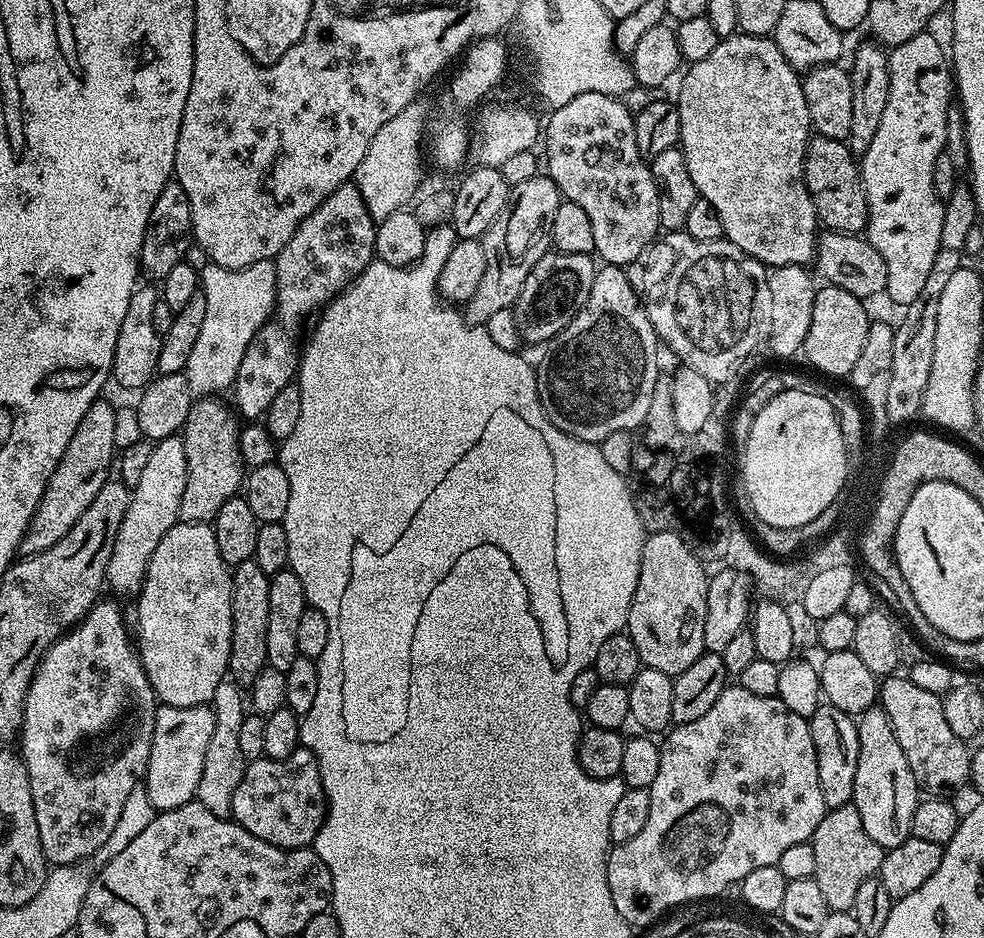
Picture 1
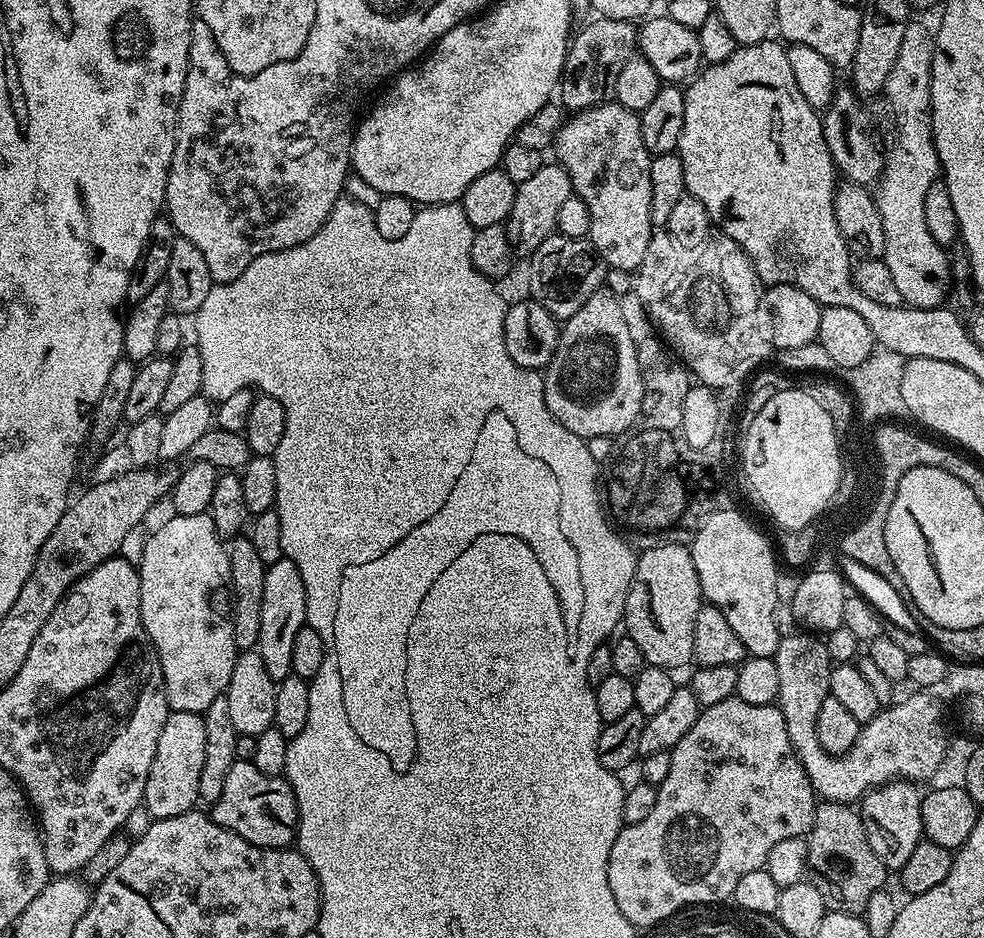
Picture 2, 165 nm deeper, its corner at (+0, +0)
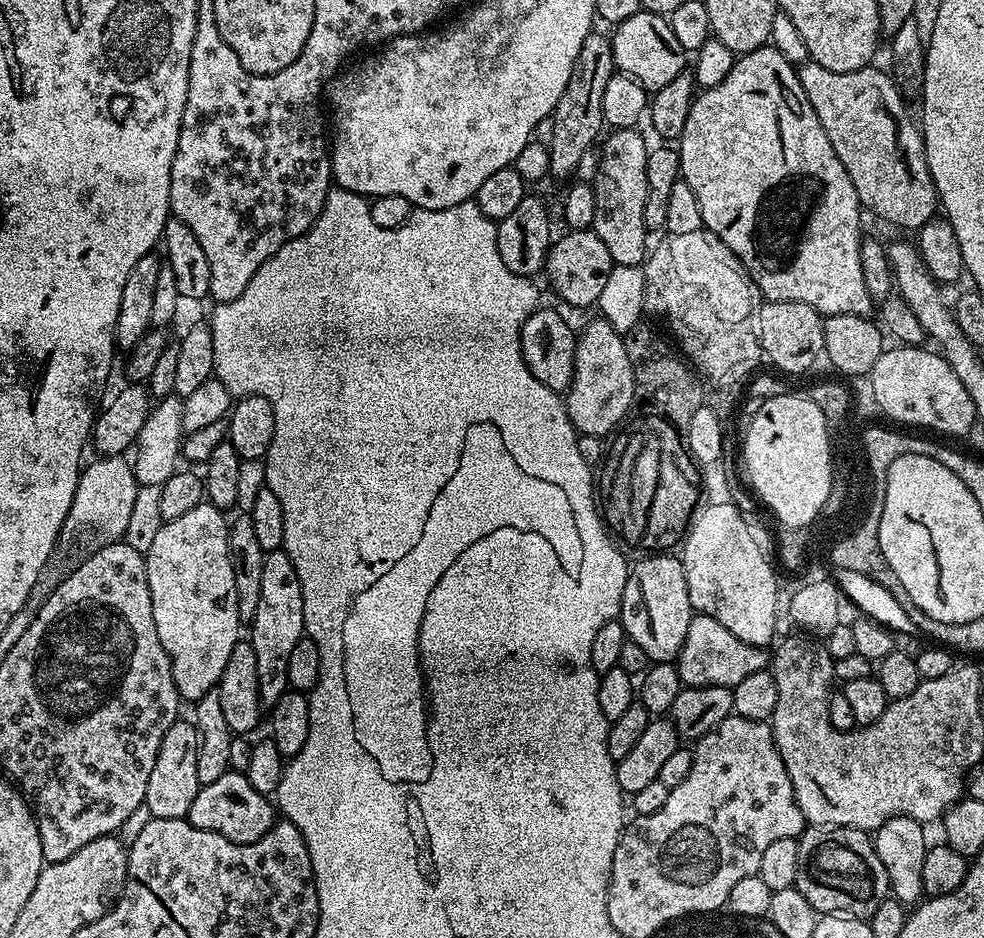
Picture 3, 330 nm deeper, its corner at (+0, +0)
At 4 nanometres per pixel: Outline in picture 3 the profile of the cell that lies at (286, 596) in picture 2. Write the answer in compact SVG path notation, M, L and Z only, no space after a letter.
M283 550L269 552L264 557L262 566L262 590L258 594L258 610L254 614L250 625L250 639L254 646L254 654L258 657L258 690L260 703L271 706L282 698L284 692L289 691L286 662L290 662L290 650L294 650L294 642L298 642L304 635L304 615L302 614L302 586L298 582L298 574L294 570L294 562Z

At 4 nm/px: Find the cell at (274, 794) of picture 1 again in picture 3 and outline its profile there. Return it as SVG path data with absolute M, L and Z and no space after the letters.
M229 770L215 782L200 785L194 802L190 802L190 810L186 818L194 826L202 830L210 830L214 834L222 834L222 838L235 844L253 844L277 823L278 812L273 801L265 793L254 790L254 786L250 786L245 773Z

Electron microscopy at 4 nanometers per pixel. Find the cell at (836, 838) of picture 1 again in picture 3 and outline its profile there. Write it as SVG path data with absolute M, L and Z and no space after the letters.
M808 826L798 837L798 878L794 887L814 906L818 914L854 916L867 921L878 910L878 906L889 899L888 875L882 858L878 858L873 837L863 828L833 828L831 826Z

